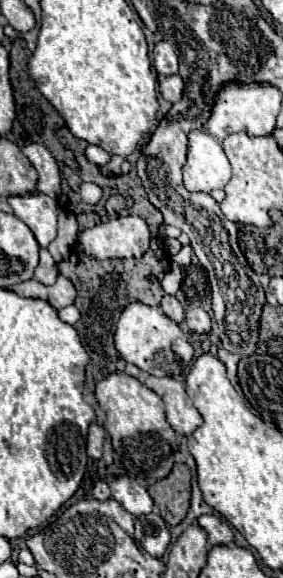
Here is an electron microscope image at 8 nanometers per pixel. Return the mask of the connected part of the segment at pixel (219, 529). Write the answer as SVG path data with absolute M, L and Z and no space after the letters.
M200 516L198 524L208 532L208 544L210 546L226 546L234 542L234 532L228 526L228 522L224 522L218 516Z

